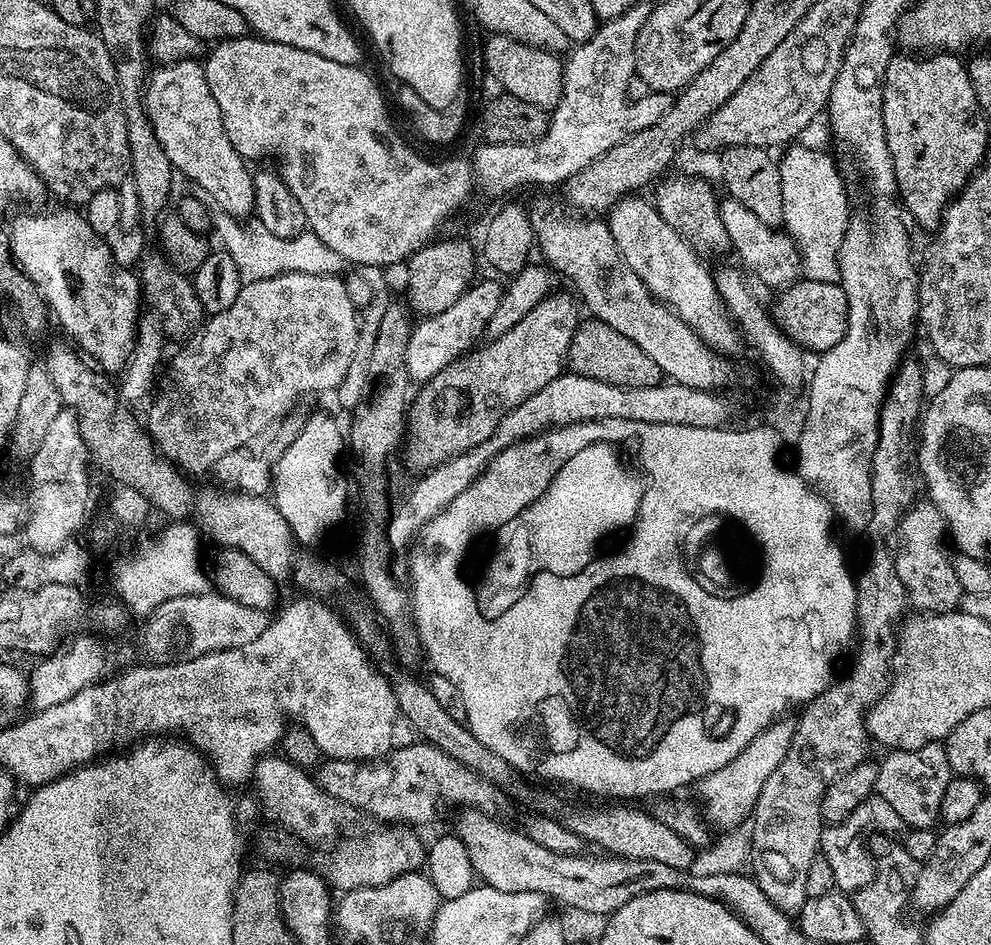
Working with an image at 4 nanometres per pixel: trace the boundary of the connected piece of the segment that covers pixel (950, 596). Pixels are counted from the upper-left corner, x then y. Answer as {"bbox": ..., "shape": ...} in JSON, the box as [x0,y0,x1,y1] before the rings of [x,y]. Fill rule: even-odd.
{"bbox":[895,502,962,613],"shape":[[[931,502],[923,503],[916,505],[913,503],[901,515],[900,525],[895,530],[896,573],[902,586],[908,591],[909,601],[913,605],[917,604],[920,607],[917,609],[921,613],[954,612],[959,609],[962,591],[958,575],[955,573],[953,553],[948,553],[944,515]],[[944,540],[946,545],[944,545]]]}

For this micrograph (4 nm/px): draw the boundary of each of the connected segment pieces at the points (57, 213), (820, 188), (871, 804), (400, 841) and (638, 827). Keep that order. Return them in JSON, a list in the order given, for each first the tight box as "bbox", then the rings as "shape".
[{"bbox":[7,206,141,373],"shape":[[[68,206],[56,207],[60,208],[52,208],[49,212],[20,212],[13,218],[12,224],[7,225],[12,258],[44,299],[55,323],[57,320],[64,327],[65,334],[76,339],[75,347],[89,361],[97,360],[105,373],[123,373],[124,365],[128,363],[132,348],[136,345],[138,321],[141,319],[139,275],[131,267],[124,267],[115,260],[107,241],[94,232],[84,214]]]},{"bbox":[779,142,850,283],"shape":[[[796,142],[787,149],[783,157],[779,157],[780,177],[782,178],[782,218],[783,227],[792,237],[796,248],[800,251],[802,272],[805,277],[814,282],[837,283],[840,279],[840,247],[850,223],[848,217],[848,192],[844,189],[844,180],[836,169],[836,164],[824,152],[816,148]]]},{"bbox":[819,794,902,894],"shape":[[[873,794],[858,806],[858,810],[854,810],[854,814],[850,814],[850,818],[846,818],[841,824],[825,827],[821,834],[819,855],[824,856],[826,862],[830,862],[830,867],[834,869],[836,888],[845,894],[862,891],[876,877],[876,866],[872,853],[868,851],[864,828],[868,834],[896,834],[896,831],[901,831],[902,825],[898,813],[890,807],[890,802]]]},{"bbox":[318,822,426,894],"shape":[[[400,822],[376,827],[380,828],[366,833],[365,836],[341,839],[329,856],[321,858],[318,871],[327,880],[329,889],[343,894],[366,886],[385,884],[402,874],[417,871],[425,863],[426,844],[420,841],[420,836],[416,833],[419,831],[415,827],[405,826]]]},{"bbox":[562,802,693,870],"shape":[[[612,802],[609,808],[572,808],[565,816],[562,816],[564,823],[578,838],[584,840],[585,845],[597,844],[597,849],[610,856],[621,856],[623,860],[649,860],[650,862],[663,862],[666,866],[674,866],[685,870],[691,869],[693,849],[670,826],[666,826],[655,815],[650,812],[642,812],[636,806],[629,806],[624,802]]]}]

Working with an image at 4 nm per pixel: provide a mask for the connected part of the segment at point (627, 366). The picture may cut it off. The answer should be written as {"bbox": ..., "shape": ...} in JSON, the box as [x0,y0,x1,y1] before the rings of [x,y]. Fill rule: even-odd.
{"bbox":[566,318,662,388],"shape":[[[588,318],[588,321],[585,319],[576,329],[566,360],[571,371],[579,376],[594,378],[598,382],[610,382],[610,386],[619,388],[649,388],[662,380],[658,362],[654,362],[646,350],[630,342],[626,334],[618,334],[614,326],[606,326],[606,322],[595,318]]]}

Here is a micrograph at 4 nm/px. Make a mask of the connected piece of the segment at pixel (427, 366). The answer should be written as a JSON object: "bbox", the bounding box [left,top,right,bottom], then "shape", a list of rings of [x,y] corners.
{"bbox":[406,280,505,381],"shape":[[[484,280],[481,284],[473,283],[462,294],[462,298],[458,298],[454,306],[450,306],[442,314],[423,317],[413,327],[406,350],[406,366],[413,381],[430,380],[448,364],[464,356],[477,343],[475,340],[479,336],[481,339],[485,335],[490,316],[497,309],[499,300],[505,292],[502,284],[499,284],[501,281],[496,280]]]}

